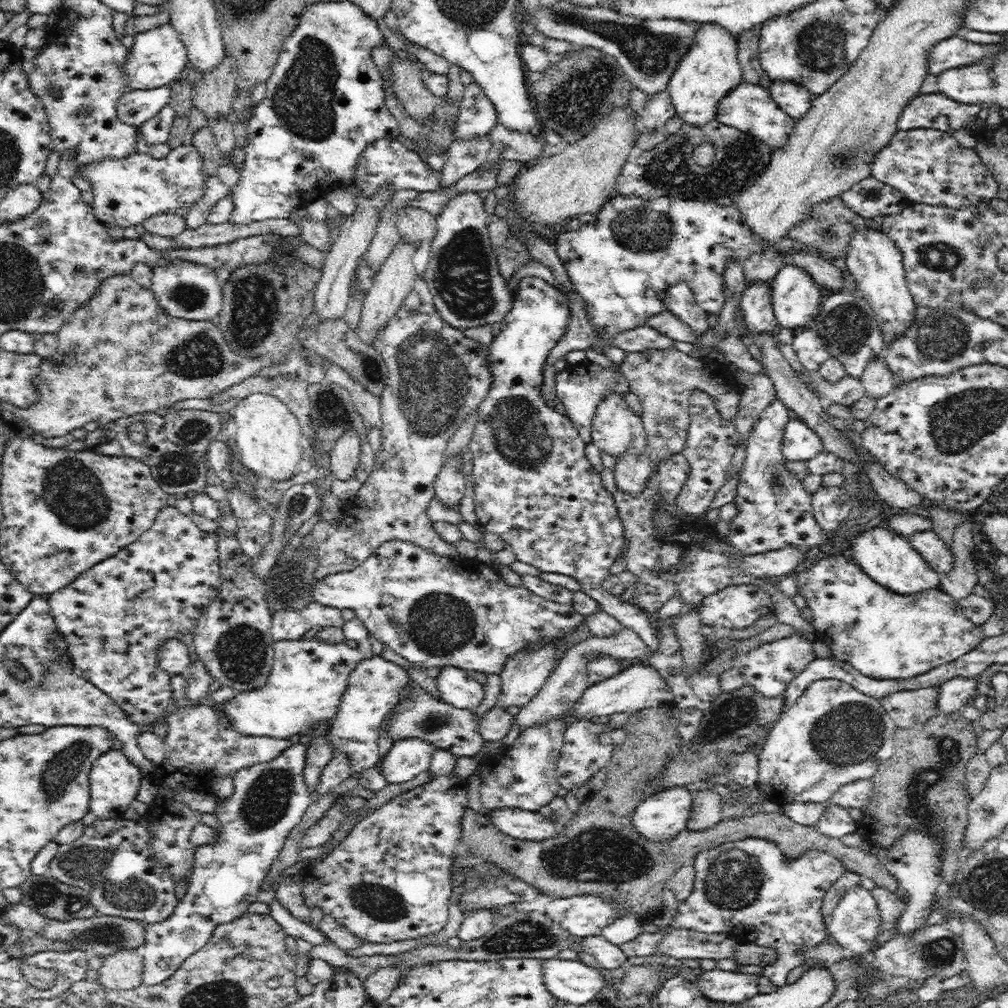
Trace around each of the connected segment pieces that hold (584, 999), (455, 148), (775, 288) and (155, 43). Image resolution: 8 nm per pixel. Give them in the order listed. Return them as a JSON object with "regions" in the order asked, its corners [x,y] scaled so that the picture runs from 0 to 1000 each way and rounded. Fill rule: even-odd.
{"regions":[[[[563,950],[534,951],[534,960],[538,963],[538,973],[544,984],[553,990],[555,995],[581,996],[590,989],[594,989],[596,980],[600,978],[598,967],[590,960],[577,953],[568,953]]],[[[484,135],[470,137],[470,139],[452,138],[446,142],[441,153],[441,166],[438,170],[440,177],[439,185],[450,183],[458,175],[472,171],[484,157],[486,140]]],[[[790,264],[774,266],[762,285],[772,326],[788,327],[809,316],[815,297],[814,290],[796,267]]],[[[169,23],[133,35],[133,45],[128,48],[123,62],[117,63],[123,84],[127,89],[153,88],[167,85],[171,79],[183,74],[188,65],[185,49],[177,40]]]]}

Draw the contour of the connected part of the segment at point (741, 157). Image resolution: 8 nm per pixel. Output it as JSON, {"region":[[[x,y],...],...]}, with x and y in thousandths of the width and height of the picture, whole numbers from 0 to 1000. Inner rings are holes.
{"region":[[[710,117],[693,123],[680,121],[669,133],[662,133],[660,139],[647,149],[639,149],[635,154],[630,153],[623,159],[613,177],[611,191],[636,193],[641,197],[653,193],[673,193],[677,196],[706,197],[716,203],[724,203],[729,201],[737,188],[744,187],[756,177],[756,173],[759,173],[760,167],[764,165],[767,149],[768,147],[758,137],[716,123]],[[696,144],[704,145],[706,149],[706,161],[700,166],[691,165],[688,159],[688,153]]]}

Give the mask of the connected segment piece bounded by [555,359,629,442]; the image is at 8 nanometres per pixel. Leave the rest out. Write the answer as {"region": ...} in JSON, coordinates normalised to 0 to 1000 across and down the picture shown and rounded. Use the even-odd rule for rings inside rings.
{"region":[[[580,356],[573,361],[563,361],[557,369],[551,371],[551,385],[554,397],[558,399],[563,407],[563,415],[573,426],[574,432],[583,438],[586,437],[586,419],[589,413],[589,405],[593,401],[593,393],[597,391],[597,387],[601,387],[603,383],[607,383],[618,392],[624,387],[623,380],[618,372],[602,368],[595,362],[590,362]]]}

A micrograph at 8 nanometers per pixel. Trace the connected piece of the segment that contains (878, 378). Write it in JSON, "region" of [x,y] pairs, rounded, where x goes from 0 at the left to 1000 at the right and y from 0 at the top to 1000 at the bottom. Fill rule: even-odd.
{"region":[[[871,351],[859,359],[853,376],[860,391],[871,396],[878,394],[886,385],[899,379],[881,363],[876,351]]]}

